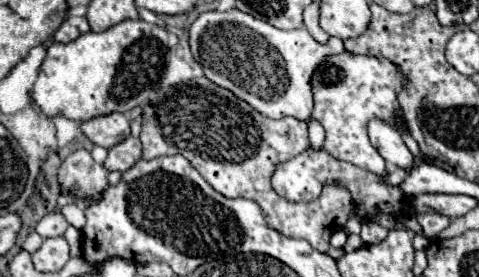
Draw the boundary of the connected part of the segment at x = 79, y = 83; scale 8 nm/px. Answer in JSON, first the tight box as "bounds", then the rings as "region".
{"bounds":[32,19,168,121],"region":[[[126,19],[102,33],[88,31],[72,43],[52,43],[48,47],[32,87],[32,103],[46,117],[62,115],[72,121],[126,113],[160,89],[168,59],[168,31],[158,25]]]}

